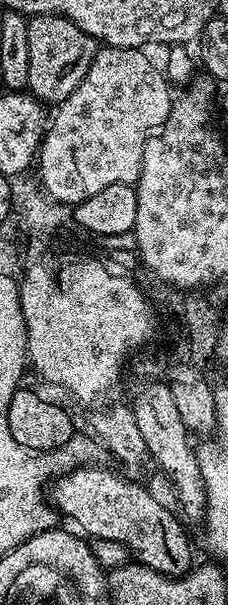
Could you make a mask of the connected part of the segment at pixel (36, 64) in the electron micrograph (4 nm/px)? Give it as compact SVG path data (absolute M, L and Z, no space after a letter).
M35 16L27 26L29 44L29 83L28 91L38 100L49 106L56 106L67 99L83 82L83 74L91 66L99 50L97 41L93 40L75 22L62 16Z

